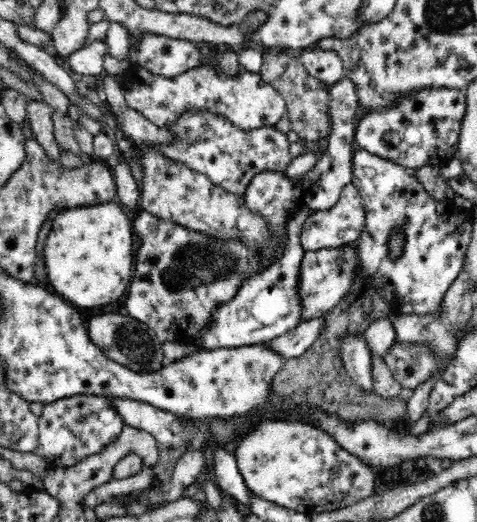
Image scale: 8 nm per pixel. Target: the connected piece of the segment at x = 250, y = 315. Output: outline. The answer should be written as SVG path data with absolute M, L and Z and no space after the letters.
M302 211L288 222L288 238L282 256L262 274L254 274L252 278L248 278L239 294L216 310L210 326L200 331L194 344L200 344L203 349L214 350L266 343L282 334L288 334L303 321L300 270L305 250L301 234L307 218L308 213Z

